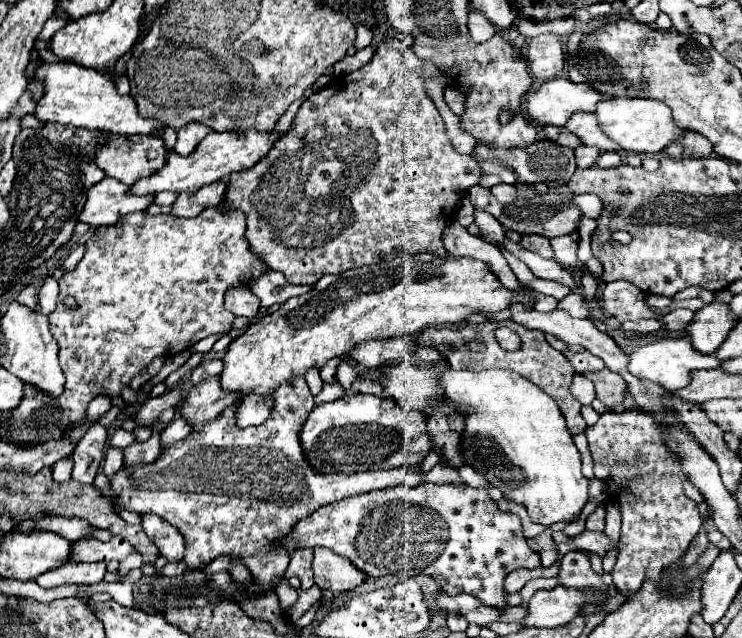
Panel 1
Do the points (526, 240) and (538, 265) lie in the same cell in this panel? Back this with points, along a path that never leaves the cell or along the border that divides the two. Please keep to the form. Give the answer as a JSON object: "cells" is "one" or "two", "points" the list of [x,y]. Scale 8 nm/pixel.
{"cells":"two","points":[[519,243],[519,245],[523,247],[524,250],[532,251],[532,254],[537,254],[547,259],[554,258]]}

